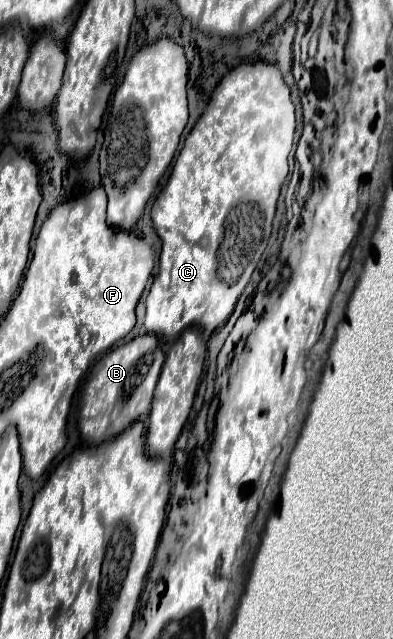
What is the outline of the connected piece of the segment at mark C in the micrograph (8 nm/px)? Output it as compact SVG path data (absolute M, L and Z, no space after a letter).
M247 63L239 65L221 79L203 115L191 129L191 135L187 135L185 145L169 175L169 181L151 209L153 227L163 241L163 251L159 261L159 275L155 277L151 291L147 295L145 327L149 333L159 333L159 337L173 341L185 327L193 325L195 321L203 319L203 325L211 323L211 331L215 331L221 323L229 319L243 289L241 285L229 287L217 279L217 249L225 233L225 217L245 195L261 195L261 211L265 213L265 233L271 231L279 191L289 173L287 157L293 145L293 135L295 107L289 95L289 87L285 85L277 65Z

